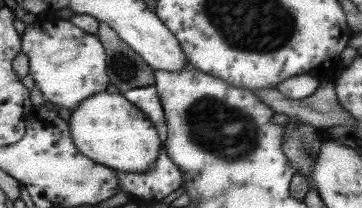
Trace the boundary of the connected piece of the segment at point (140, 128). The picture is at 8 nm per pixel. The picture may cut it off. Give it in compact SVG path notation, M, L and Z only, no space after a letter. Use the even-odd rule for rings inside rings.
M104 90L82 100L82 104L78 104L66 120L70 124L70 138L74 140L74 146L86 158L114 172L144 174L158 160L158 152L162 150L162 142L152 120L118 92L108 94Z

